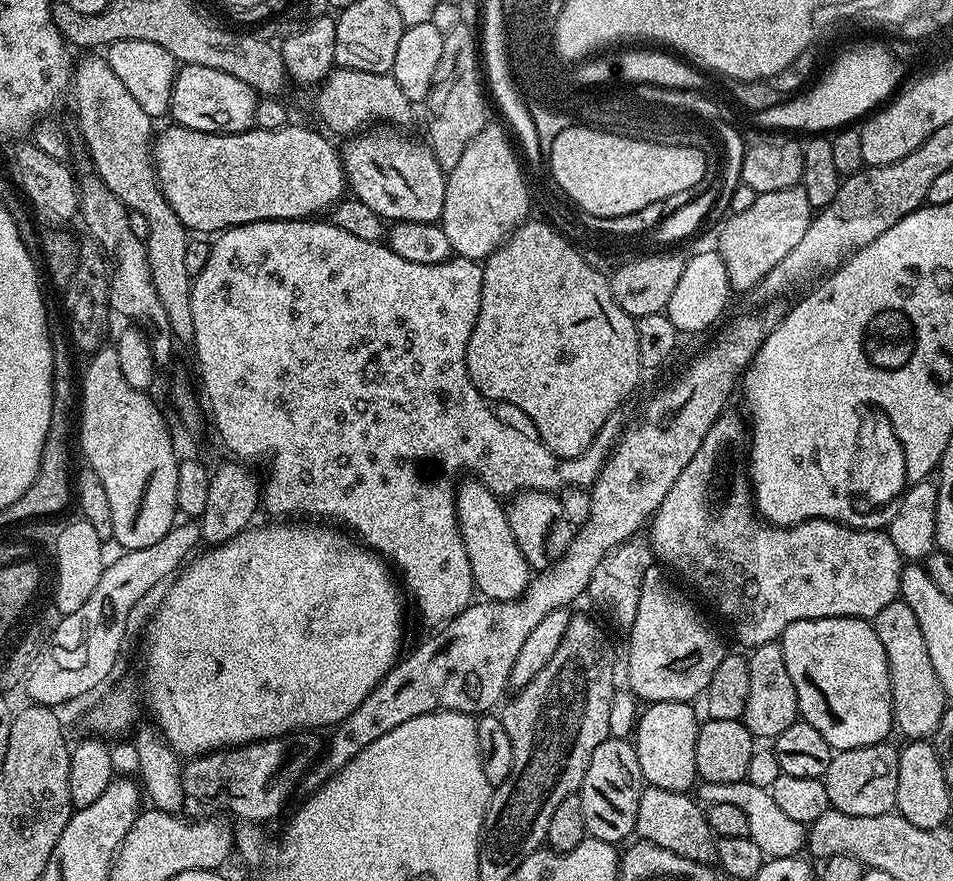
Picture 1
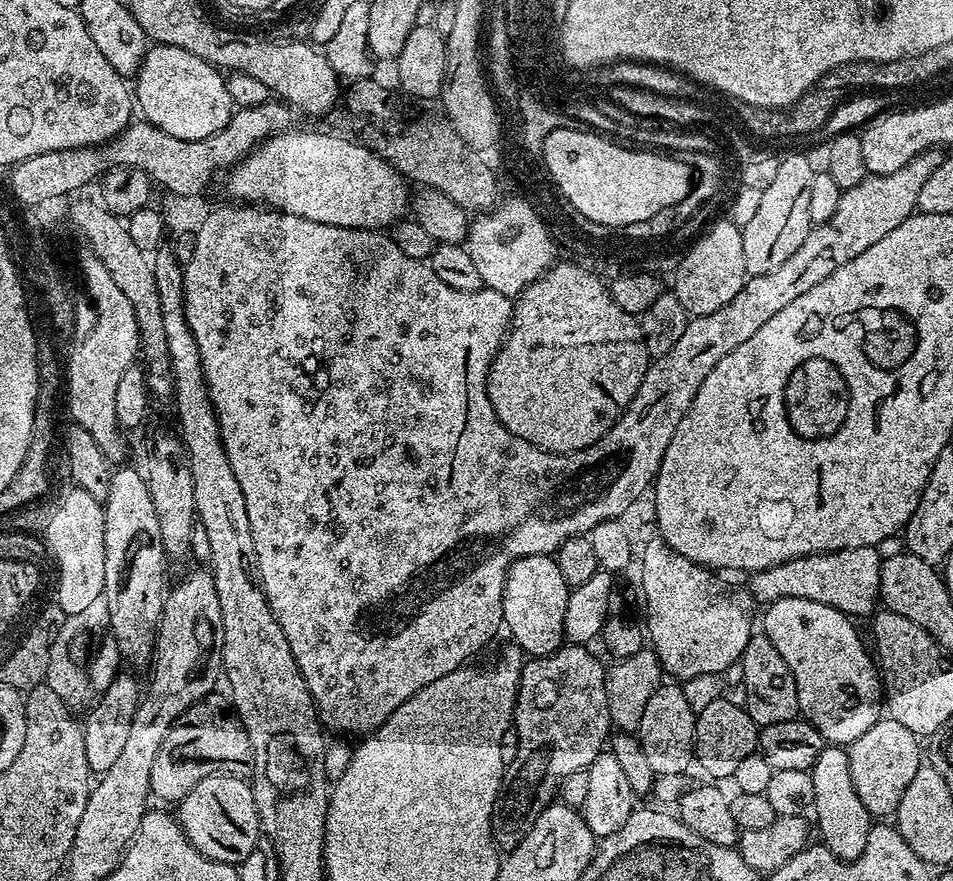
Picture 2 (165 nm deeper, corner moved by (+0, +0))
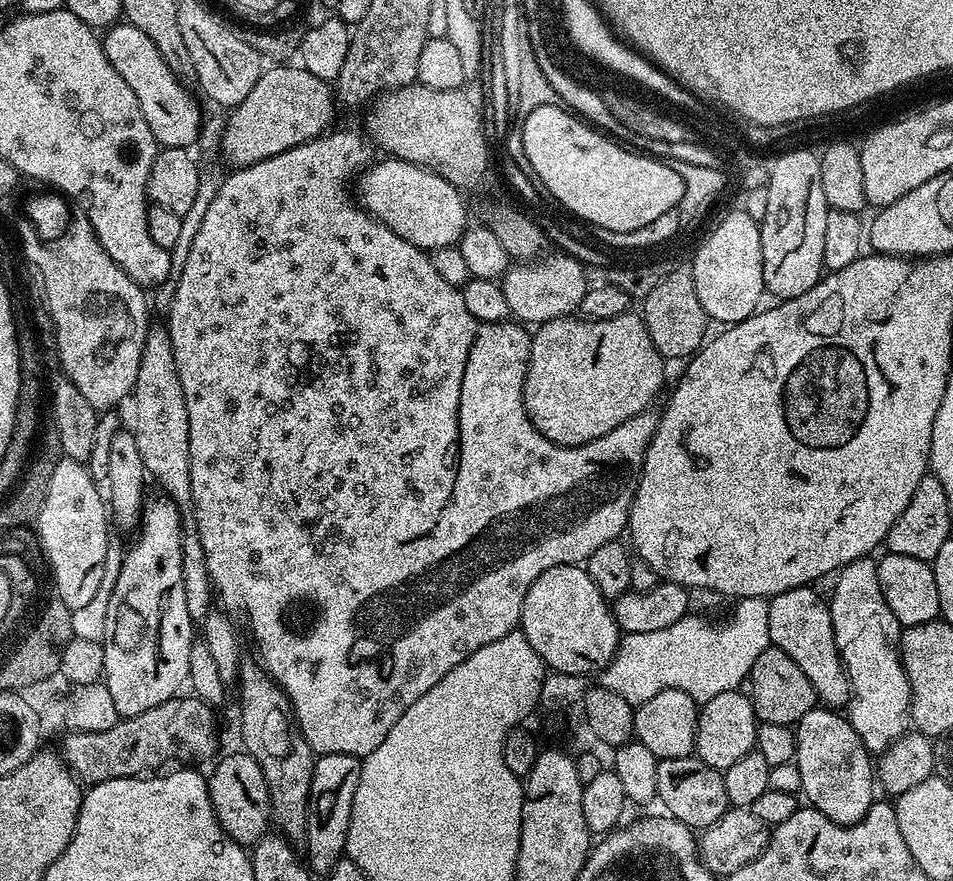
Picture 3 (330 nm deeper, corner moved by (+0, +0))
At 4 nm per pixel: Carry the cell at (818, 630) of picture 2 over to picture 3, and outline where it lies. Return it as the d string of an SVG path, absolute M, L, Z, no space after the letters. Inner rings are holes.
M805 586L771 597L766 604L766 636L775 647L790 654L798 670L810 678L810 686L814 686L817 701L833 710L840 710L850 699L848 674L844 671L844 663L840 660L840 651L834 638L829 601L825 597L823 600L816 590L815 587Z

